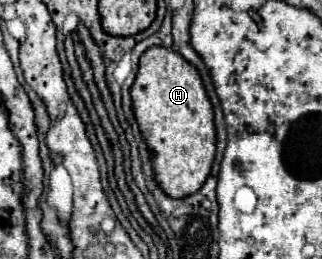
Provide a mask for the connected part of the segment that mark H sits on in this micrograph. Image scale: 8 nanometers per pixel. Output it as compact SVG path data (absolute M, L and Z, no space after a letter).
M152 46L140 58L140 70L136 74L130 94L132 94L134 114L140 124L142 136L150 152L154 152L152 164L154 164L154 172L160 188L172 198L194 194L210 176L210 168L216 154L214 110L212 110L212 102L206 96L206 88L202 84L198 70L188 60L184 60L176 50L164 48L164 46Z

